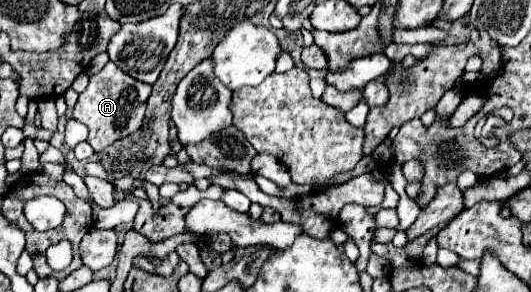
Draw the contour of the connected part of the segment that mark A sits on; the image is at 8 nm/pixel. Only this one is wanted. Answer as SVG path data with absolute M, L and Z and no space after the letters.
M109 61L99 73L91 75L87 89L79 95L79 101L73 107L73 117L89 127L87 141L95 151L101 151L113 141L141 127L145 115L145 103L149 95L151 95L151 85L125 75L113 61Z

